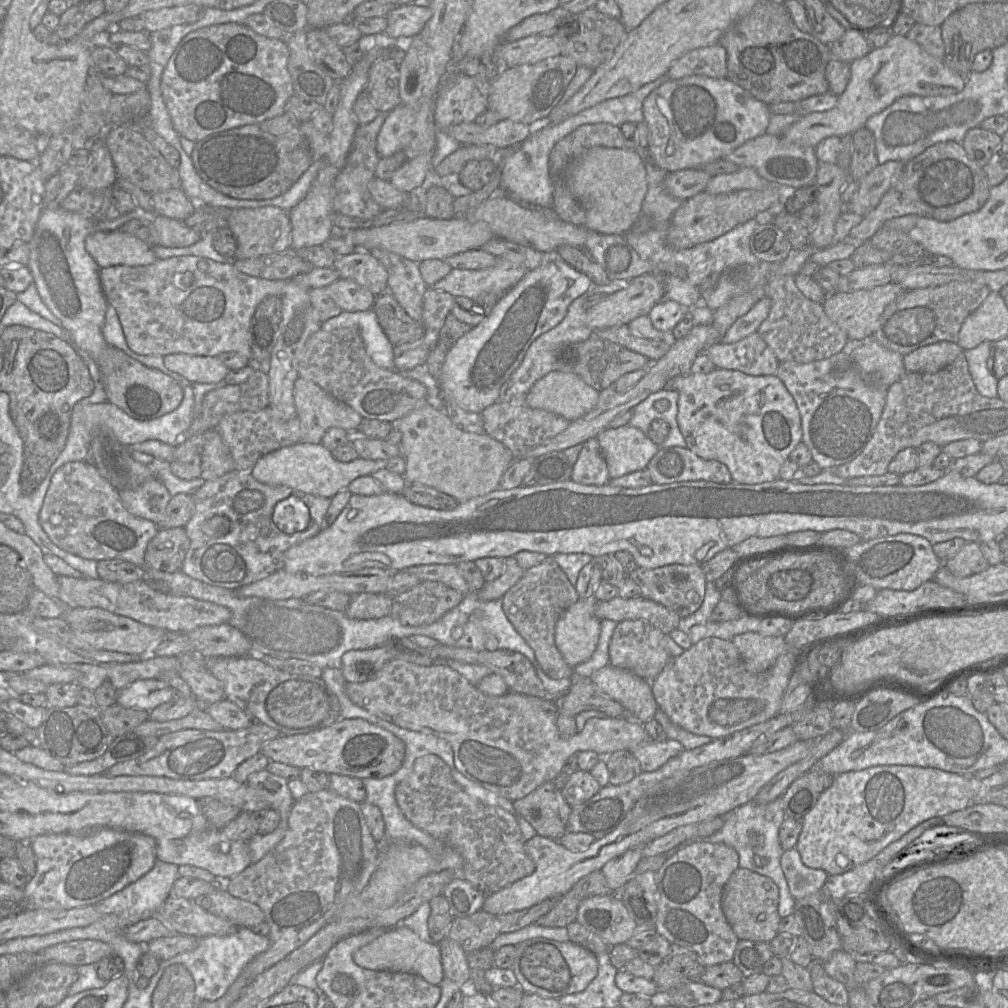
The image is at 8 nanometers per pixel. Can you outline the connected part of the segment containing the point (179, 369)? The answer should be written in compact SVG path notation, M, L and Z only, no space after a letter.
M169 354L163 357L165 366L192 383L222 382L229 369L217 356Z

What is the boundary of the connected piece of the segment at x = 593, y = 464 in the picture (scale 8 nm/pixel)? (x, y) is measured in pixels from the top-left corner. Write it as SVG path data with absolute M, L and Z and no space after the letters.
M596 437L583 443L574 465L570 480L583 485L606 485L609 480L607 463L600 451Z

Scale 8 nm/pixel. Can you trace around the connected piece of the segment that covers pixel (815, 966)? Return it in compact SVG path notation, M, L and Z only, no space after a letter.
M814 961L808 968L813 991L830 1003L847 1006L849 991L846 986L830 977L820 961Z

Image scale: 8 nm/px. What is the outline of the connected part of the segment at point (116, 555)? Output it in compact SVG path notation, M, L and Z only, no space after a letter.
M86 461L68 462L56 470L47 490L39 521L49 539L69 553L97 562L113 559L124 560L143 568L147 546L161 529L156 523L131 514L123 505L119 491Z

